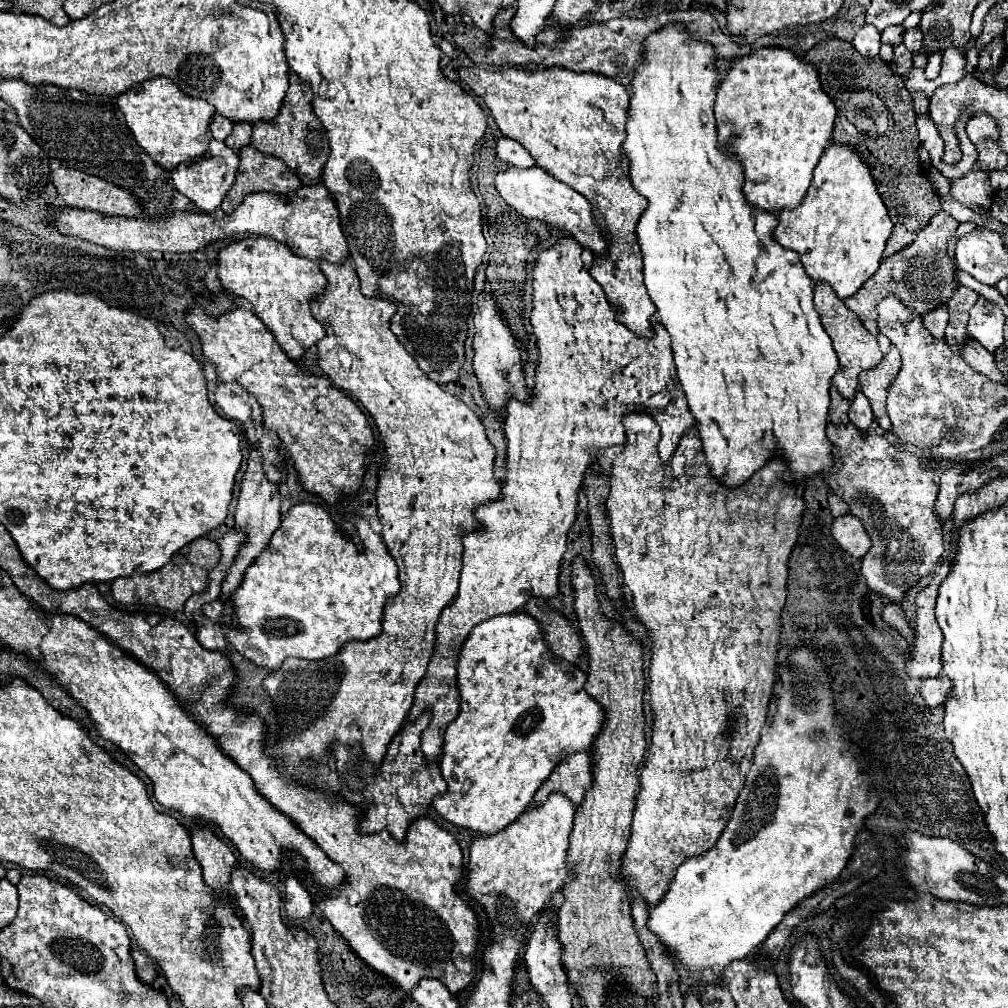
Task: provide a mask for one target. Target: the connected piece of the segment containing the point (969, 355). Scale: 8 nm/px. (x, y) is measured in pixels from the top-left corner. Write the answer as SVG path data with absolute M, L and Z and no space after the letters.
M968 341L964 347L962 347L962 357L964 361L978 373L986 375L988 379L992 381L1000 381L1006 385L1006 379L1004 375L998 371L996 363L994 363L994 355L990 351L986 351L978 341Z

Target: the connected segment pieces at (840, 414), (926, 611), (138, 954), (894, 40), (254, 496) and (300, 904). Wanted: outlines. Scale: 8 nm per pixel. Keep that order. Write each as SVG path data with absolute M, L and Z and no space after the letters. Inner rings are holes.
M836 387L830 389L830 397L832 397L832 403L830 403L830 423L834 425L846 425L848 423L848 409L850 409L850 401L846 401L838 391Z
M926 587L916 599L916 639L914 649L910 653L910 675L918 679L938 677L936 661L940 661L940 645L942 645L942 631L936 623L934 605L938 597L938 587ZM914 669L914 671L912 671Z
M134 951L134 953L132 953L132 959L134 959L134 965L136 965L136 975L138 975L138 979L140 979L142 983L152 985L152 981L156 979L156 965L154 965L154 969L152 969L150 957L148 957L146 953L142 953L142 951Z
M896 25L896 27L890 27L886 33L882 33L882 43L888 43L888 45L898 45L902 43L904 39L904 27L902 25Z
M252 449L250 459L248 459L248 469L246 469L246 475L244 475L244 481L242 481L242 487L240 487L240 497L238 497L234 519L236 519L236 529L242 529L248 537L246 537L246 543L240 547L240 553L238 553L234 565L228 569L226 581L222 583L222 599L224 599L224 603L228 603L230 591L234 591L240 585L240 581L244 577L244 571L266 549L270 537L274 535L276 527L280 525L280 493L278 493L278 485L266 479L264 469L262 469L262 453L258 453L256 449Z
M288 873L286 875L286 915L290 919L304 919L310 917L314 909L312 897L298 879L298 875Z

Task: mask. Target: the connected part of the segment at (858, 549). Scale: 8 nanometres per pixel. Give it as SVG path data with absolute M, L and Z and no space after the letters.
M844 515L844 517L834 519L832 535L838 541L838 545L856 559L862 559L872 547L872 541L870 541L862 521L854 515Z

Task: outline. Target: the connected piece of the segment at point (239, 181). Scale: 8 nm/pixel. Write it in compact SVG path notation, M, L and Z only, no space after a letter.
M252 145L240 149L240 167L236 173L236 181L228 195L222 201L222 211L234 211L242 199L250 193L258 191L272 191L272 193L290 193L300 187L300 179L288 171L288 167L276 159L266 157L264 153L256 151Z

